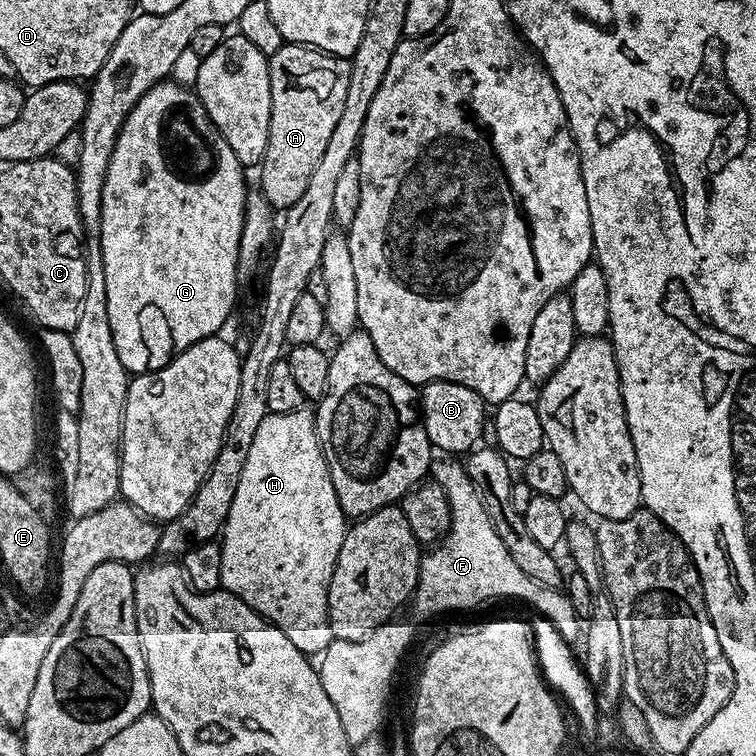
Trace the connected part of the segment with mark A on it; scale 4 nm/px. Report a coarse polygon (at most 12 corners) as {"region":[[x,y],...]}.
{"region":[[285,42],[268,57],[258,191],[306,194],[346,106],[351,63]]}

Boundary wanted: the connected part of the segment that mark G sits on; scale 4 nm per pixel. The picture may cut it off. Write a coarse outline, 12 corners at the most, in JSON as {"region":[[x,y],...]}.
{"region":[[191,87],[102,186],[114,350],[156,372],[236,304],[249,185]]}

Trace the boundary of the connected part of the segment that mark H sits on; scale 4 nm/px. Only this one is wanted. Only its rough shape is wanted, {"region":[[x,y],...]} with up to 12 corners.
{"region":[[315,411],[269,412],[221,589],[305,656],[334,639],[346,517]]}

